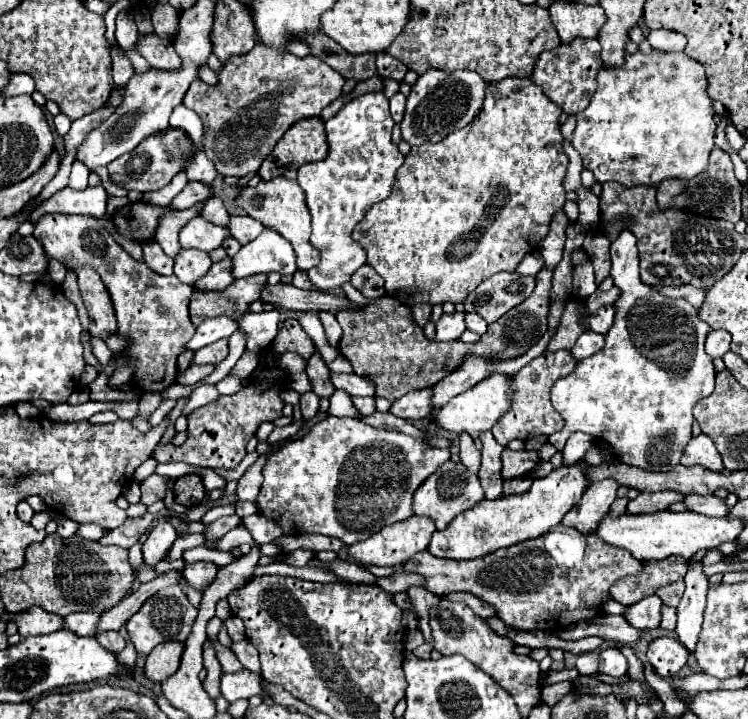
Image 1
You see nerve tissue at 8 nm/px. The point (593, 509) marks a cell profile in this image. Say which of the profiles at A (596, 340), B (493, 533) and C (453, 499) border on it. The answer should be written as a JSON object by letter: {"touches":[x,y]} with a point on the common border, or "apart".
{"A":"apart","B":{"touches":[575,503]},"C":"apart"}

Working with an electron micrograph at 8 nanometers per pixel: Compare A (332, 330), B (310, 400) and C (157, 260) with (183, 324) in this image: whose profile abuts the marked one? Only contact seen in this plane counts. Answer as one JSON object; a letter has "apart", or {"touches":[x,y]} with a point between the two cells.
{"A":"apart","B":"apart","C":{"touches":[155,271]}}

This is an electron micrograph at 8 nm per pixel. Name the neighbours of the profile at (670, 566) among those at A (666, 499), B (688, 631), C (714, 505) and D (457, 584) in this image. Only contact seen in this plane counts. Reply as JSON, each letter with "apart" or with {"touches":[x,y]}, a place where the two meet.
{"A":"apart","B":{"touches":[687,571]},"C":"apart","D":{"touches":[625,575]}}

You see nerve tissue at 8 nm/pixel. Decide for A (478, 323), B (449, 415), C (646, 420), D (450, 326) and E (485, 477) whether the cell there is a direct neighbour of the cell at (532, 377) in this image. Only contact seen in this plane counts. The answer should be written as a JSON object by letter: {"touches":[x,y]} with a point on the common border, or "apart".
{"A":"apart","B":{"touches":[509,406]},"C":{"touches":[551,401]},"D":"apart","E":{"touches":[496,441]}}

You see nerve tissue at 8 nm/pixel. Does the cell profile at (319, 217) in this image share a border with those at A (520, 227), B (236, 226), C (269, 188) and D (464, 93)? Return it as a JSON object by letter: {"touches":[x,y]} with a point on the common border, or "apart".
{"A":{"touches":[371,207]},"B":"apart","C":{"touches":[310,225]},"D":{"touches":[404,110]}}

